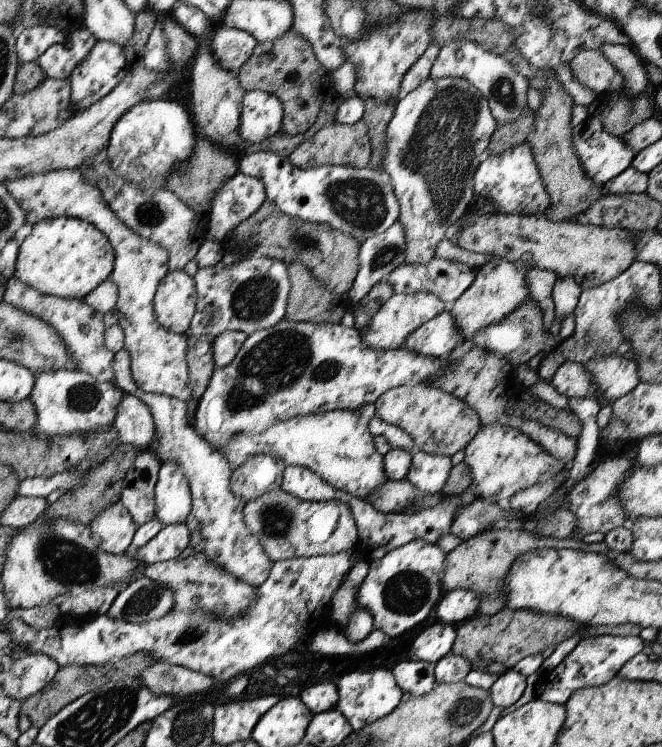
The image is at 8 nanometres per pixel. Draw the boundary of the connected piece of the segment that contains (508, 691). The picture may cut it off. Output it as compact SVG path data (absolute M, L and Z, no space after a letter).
M514 669L500 675L498 680L489 688L493 704L498 707L508 708L518 702L524 694L526 678L527 676L518 674Z

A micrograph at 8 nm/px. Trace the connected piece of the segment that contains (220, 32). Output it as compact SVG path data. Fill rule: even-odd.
M217 25L210 36L212 56L220 68L239 72L240 67L255 52L257 40L246 31Z

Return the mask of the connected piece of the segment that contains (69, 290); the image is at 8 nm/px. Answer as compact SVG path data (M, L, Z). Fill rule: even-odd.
M47 218L35 224L19 246L15 278L42 294L85 299L115 270L115 248L90 222L72 218Z

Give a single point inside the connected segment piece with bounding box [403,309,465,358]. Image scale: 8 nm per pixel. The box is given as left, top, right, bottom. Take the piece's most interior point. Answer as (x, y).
(438, 337)

